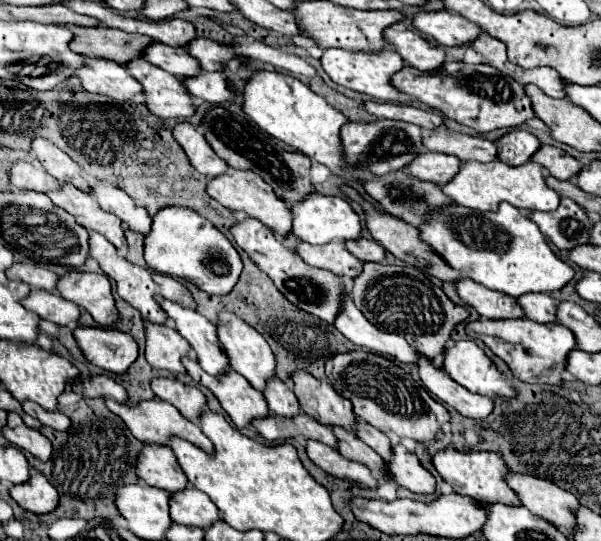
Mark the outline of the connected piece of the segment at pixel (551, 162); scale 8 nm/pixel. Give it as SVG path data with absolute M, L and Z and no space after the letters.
M542 145L536 151L536 155L532 157L532 161L546 167L550 171L550 175L554 175L556 179L564 179L564 181L574 179L582 169L582 165L574 157L570 157L568 153L564 153L558 147L550 147L550 145Z

